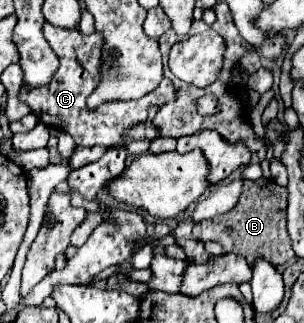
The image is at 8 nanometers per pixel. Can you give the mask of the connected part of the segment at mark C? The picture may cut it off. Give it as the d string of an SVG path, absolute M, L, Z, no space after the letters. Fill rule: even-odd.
M44 23L44 39L52 47L52 51L60 59L60 67L54 73L52 81L40 89L28 89L24 93L24 103L32 109L32 113L50 129L66 131L72 135L74 143L78 147L118 147L122 145L124 133L132 125L140 125L140 121L146 121L148 105L156 103L162 105L160 99L172 101L175 99L175 91L171 81L164 78L159 86L136 101L108 101L108 105L100 105L100 109L88 109L86 99L90 97L92 89L96 89L96 77L100 77L100 33L84 35L78 27L76 29L60 29L50 23Z

